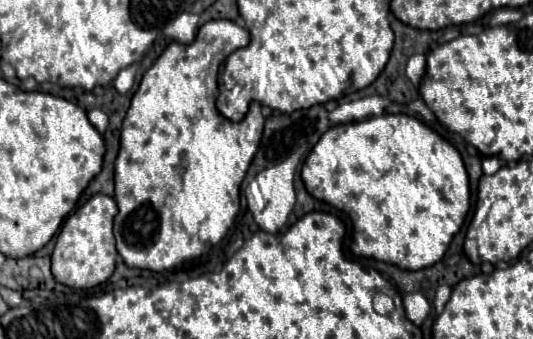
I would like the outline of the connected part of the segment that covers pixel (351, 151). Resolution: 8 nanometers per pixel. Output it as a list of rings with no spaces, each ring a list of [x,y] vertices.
[[[385,113],[385,115],[379,115],[379,117],[369,117],[369,119],[363,119],[363,121],[353,121],[353,123],[343,123],[343,125],[335,125],[331,129],[327,129],[321,139],[317,141],[317,145],[311,149],[311,153],[307,155],[305,163],[303,163],[303,169],[301,169],[301,177],[303,177],[303,183],[305,183],[305,189],[321,199],[321,201],[327,201],[329,205],[337,207],[339,211],[343,211],[351,223],[353,223],[353,231],[351,231],[351,253],[357,255],[357,257],[373,257],[373,259],[379,259],[379,261],[385,261],[385,263],[391,263],[391,265],[397,265],[401,269],[423,269],[423,267],[429,267],[429,265],[435,265],[447,251],[453,235],[461,229],[465,217],[467,217],[467,211],[469,211],[469,177],[467,177],[467,171],[465,171],[465,165],[463,165],[463,159],[459,155],[459,151],[447,143],[443,137],[439,137],[435,131],[431,131],[427,125],[423,125],[421,121],[417,121],[415,117],[409,117],[409,115],[391,115],[391,113]]]

